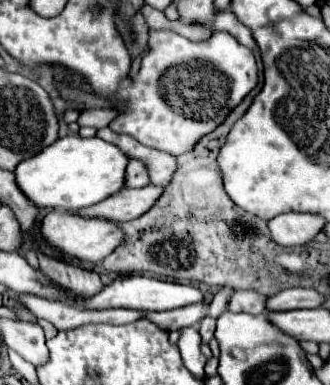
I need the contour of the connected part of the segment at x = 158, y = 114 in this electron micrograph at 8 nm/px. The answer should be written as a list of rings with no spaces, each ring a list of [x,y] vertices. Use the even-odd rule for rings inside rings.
[[[150,30],[150,52],[142,58],[138,78],[130,88],[104,100],[98,94],[80,94],[66,86],[62,96],[84,102],[88,108],[120,108],[122,112],[110,124],[114,132],[130,134],[150,148],[178,156],[192,150],[194,142],[212,132],[256,82],[258,68],[252,50],[228,32],[212,34],[206,42],[190,42],[168,30]]]

